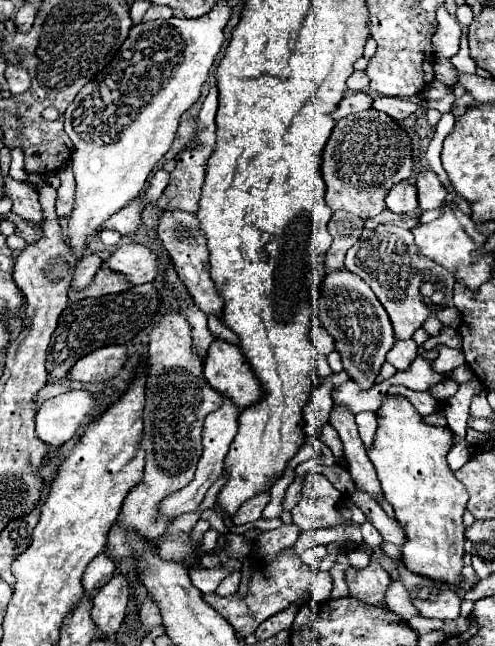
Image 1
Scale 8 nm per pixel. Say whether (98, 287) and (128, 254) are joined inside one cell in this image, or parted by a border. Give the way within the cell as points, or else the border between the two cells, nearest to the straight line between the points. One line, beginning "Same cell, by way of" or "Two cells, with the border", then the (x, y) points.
Two cells, with the border (102, 268), (111, 268), (111, 271), (122, 273), (125, 277), (127, 277), (127, 279), (129, 279), (129, 281), (131, 281), (132, 286)

